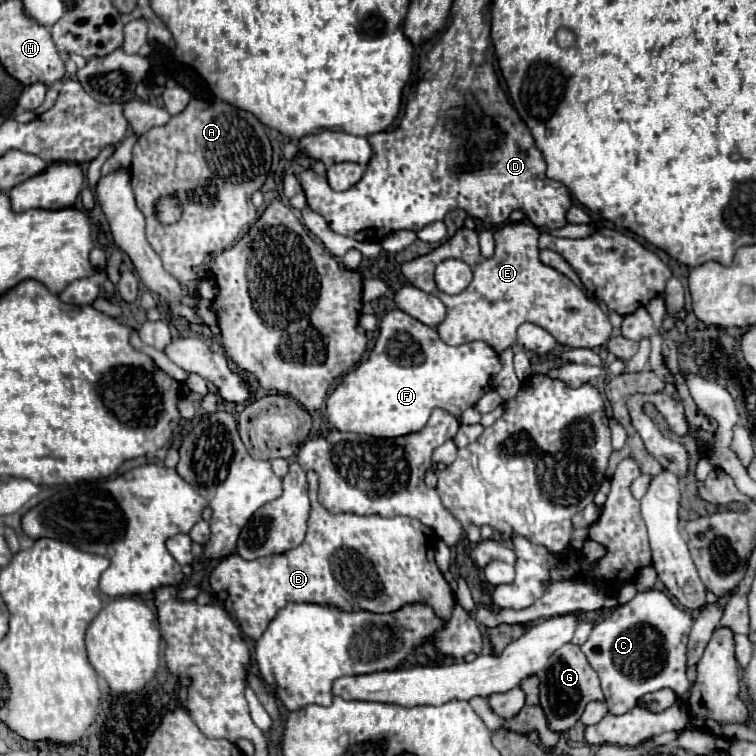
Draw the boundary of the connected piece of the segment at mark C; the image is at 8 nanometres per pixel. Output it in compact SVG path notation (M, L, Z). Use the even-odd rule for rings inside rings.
M658 590L636 594L634 600L618 606L608 618L594 626L580 648L602 682L610 714L626 714L638 706L644 694L662 688L674 690L676 698L682 700L690 688L686 678L686 642L690 626L692 616Z

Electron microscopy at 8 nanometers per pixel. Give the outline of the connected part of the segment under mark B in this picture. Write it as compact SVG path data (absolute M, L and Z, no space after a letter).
M310 470L308 474L308 494L310 494L310 518L306 538L300 546L286 550L282 554L274 554L270 558L244 560L238 554L230 554L218 562L218 566L210 574L212 590L226 590L228 598L224 602L226 610L238 620L242 632L250 640L258 640L268 624L274 620L278 610L282 610L288 602L308 602L320 606L332 606L344 612L374 612L374 614L390 614L408 604L426 604L430 606L438 618L444 622L450 620L452 610L456 606L456 596L448 582L444 580L440 568L434 562L434 546L438 542L434 530L418 522L410 516L382 518L382 516L358 516L358 514L332 514L316 500L318 492L318 476Z

